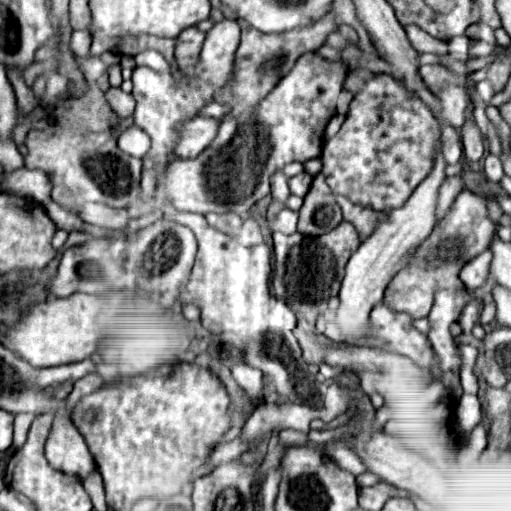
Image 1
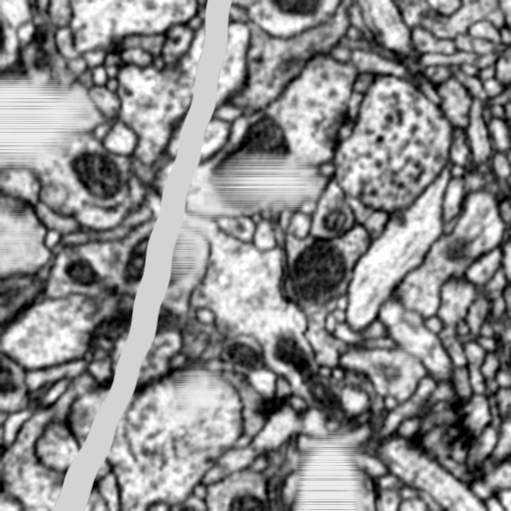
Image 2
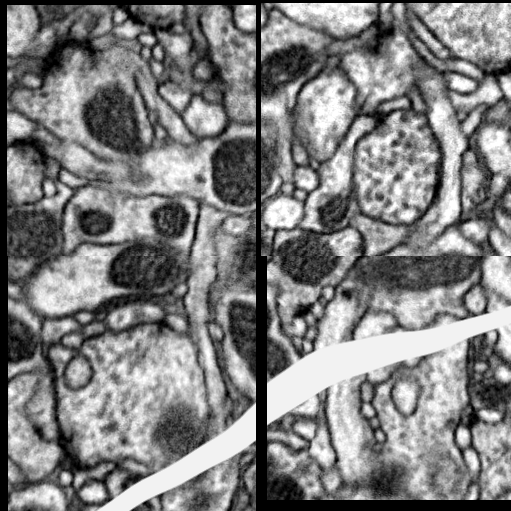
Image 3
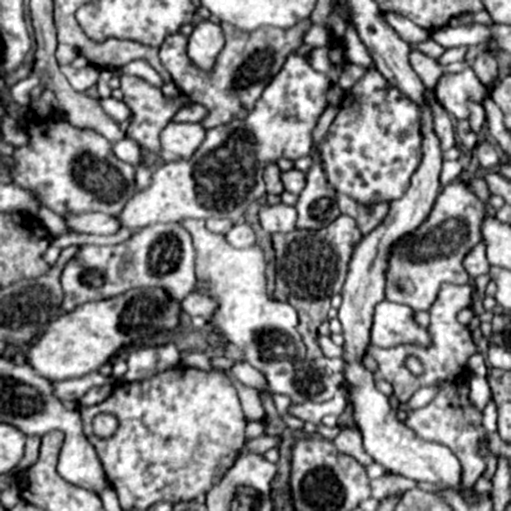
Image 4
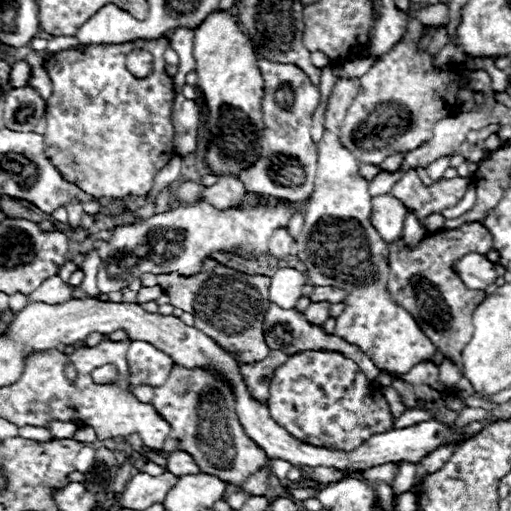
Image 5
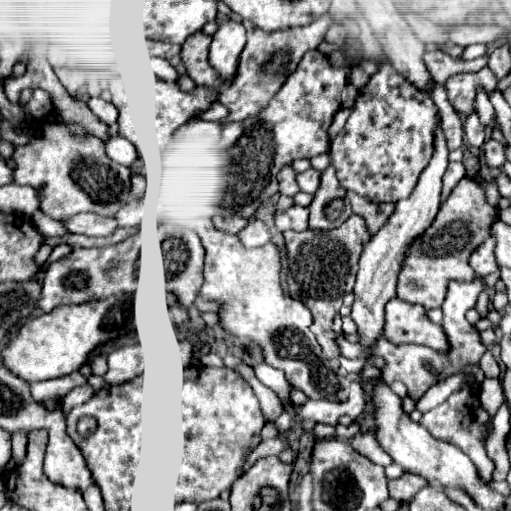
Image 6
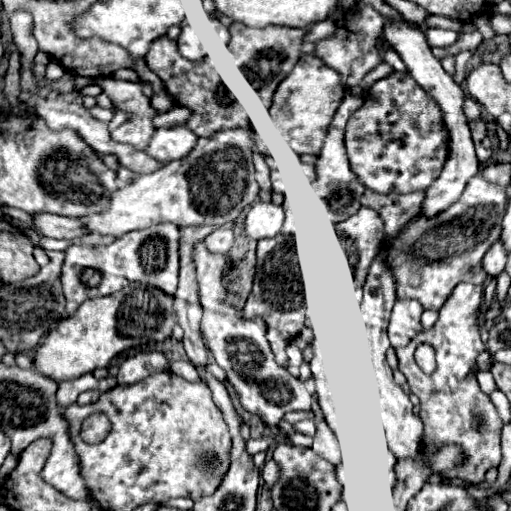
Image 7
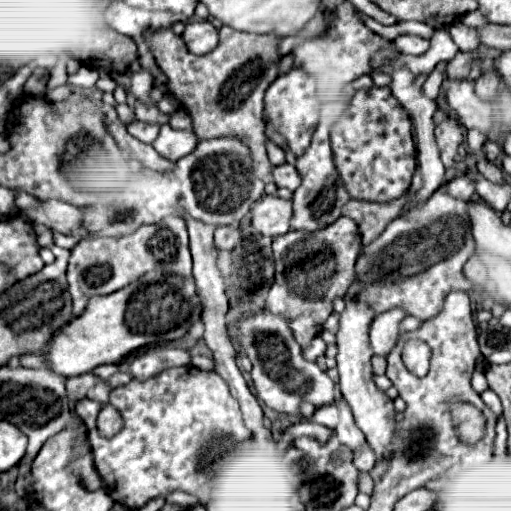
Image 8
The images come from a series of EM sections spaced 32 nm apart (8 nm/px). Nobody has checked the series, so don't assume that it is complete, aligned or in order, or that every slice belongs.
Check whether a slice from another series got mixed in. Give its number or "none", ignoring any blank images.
none

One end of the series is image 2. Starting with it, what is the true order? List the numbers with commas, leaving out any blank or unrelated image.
2, 1, 6, 4, 5, 7, 3, 8

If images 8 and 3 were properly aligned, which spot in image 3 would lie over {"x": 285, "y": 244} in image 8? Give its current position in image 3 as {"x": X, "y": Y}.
{"x": 286, "y": 239}

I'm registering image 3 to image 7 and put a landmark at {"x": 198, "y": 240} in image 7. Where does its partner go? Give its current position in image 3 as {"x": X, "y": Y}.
{"x": 217, "y": 221}

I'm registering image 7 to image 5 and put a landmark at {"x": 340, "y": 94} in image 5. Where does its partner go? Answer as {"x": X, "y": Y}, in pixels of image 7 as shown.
{"x": 61, "y": 230}

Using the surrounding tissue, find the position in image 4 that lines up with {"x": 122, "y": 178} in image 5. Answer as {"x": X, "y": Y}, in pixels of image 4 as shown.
{"x": 222, "y": 406}

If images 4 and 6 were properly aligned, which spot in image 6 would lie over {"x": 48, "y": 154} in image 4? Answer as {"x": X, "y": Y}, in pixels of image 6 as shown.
{"x": 44, "y": 154}

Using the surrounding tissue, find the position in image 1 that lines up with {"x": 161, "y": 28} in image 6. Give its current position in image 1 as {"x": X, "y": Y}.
{"x": 156, "y": 22}

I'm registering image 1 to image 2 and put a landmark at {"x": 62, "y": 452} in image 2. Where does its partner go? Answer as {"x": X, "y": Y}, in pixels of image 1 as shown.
{"x": 72, "y": 454}

